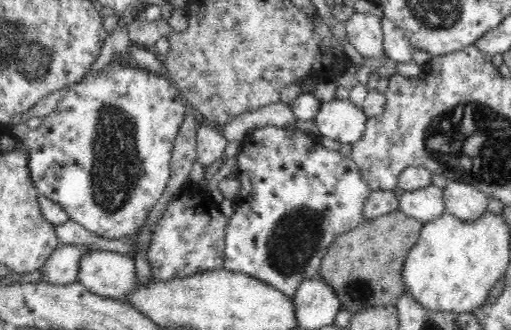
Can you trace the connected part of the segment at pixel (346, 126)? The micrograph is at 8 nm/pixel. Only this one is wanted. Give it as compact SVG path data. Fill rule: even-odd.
M334 99L320 105L314 123L320 130L319 135L352 145L364 136L367 120L363 109L349 99Z

